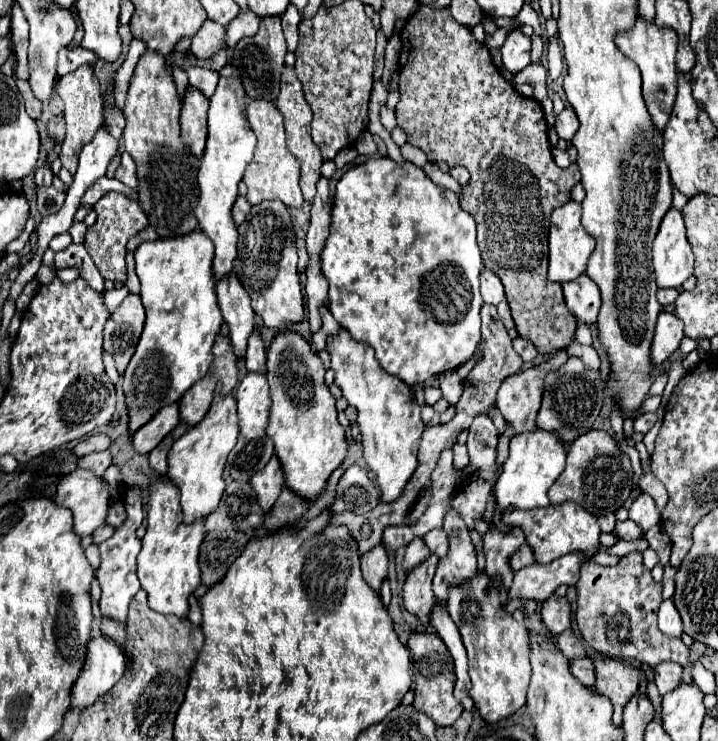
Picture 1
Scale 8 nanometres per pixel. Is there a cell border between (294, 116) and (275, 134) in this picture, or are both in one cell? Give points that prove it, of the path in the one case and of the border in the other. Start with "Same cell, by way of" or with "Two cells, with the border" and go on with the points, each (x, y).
Two cells, with the border (274, 102), (284, 118), (287, 148), (295, 155), (300, 164), (300, 187), (304, 196), (304, 203)

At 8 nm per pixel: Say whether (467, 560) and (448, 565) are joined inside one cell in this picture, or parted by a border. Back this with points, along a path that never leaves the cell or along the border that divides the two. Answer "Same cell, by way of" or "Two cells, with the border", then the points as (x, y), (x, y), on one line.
Same cell, by way of (451, 563)

